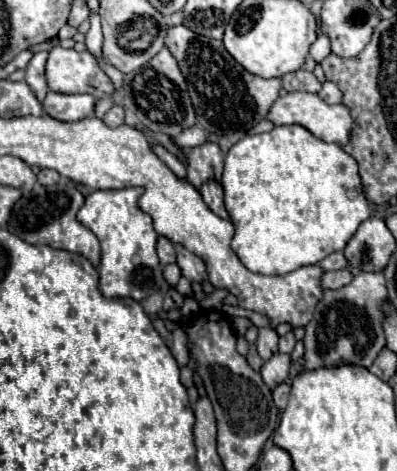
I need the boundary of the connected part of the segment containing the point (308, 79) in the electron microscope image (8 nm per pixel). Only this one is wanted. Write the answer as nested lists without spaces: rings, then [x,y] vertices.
[[[300,69],[294,73],[288,73],[282,77],[282,87],[284,91],[308,91],[308,93],[318,93],[320,91],[320,81],[316,79],[314,73]]]

